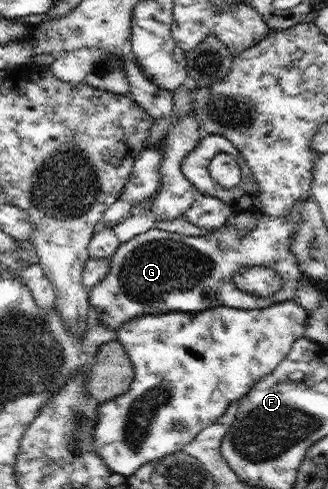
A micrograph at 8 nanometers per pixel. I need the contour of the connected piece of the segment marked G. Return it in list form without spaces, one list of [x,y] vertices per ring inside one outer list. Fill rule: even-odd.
[[[311,194],[300,198],[286,218],[274,218],[269,214],[258,211],[258,224],[242,235],[232,224],[228,227],[222,226],[220,229],[210,232],[208,236],[182,236],[182,234],[172,234],[164,232],[156,227],[148,230],[145,234],[138,234],[132,240],[120,244],[116,253],[112,255],[108,274],[101,282],[98,282],[89,291],[89,301],[93,314],[97,320],[101,320],[105,326],[118,331],[123,322],[128,322],[133,318],[143,314],[164,314],[172,310],[182,313],[196,313],[208,308],[217,306],[230,306],[236,309],[263,309],[278,304],[279,302],[294,301],[298,282],[304,280],[304,274],[298,265],[298,259],[292,252],[292,241],[298,228],[302,226],[301,210]],[[244,267],[265,267],[276,271],[282,279],[282,288],[270,296],[250,296],[242,293],[234,284],[235,272]]]

